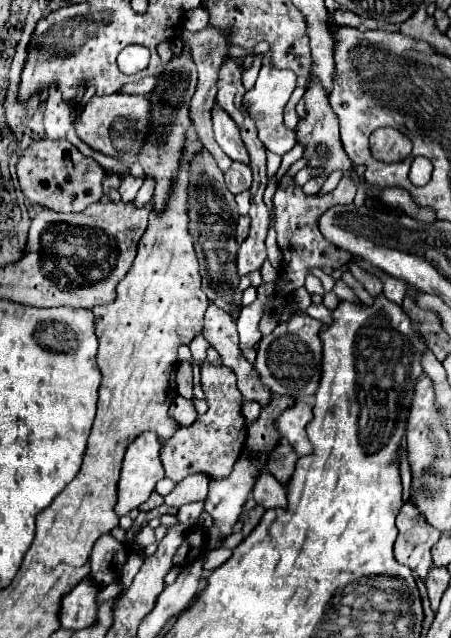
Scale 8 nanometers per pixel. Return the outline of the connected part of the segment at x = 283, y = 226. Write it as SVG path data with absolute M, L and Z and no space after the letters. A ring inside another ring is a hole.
M343 177L335 191L319 195L319 197L305 195L301 191L301 187L295 187L295 183L289 185L287 189L277 189L275 191L275 195L273 195L273 203L275 203L275 209L277 209L275 229L277 229L277 243L279 243L279 249L283 253L283 267L281 267L281 271L283 271L283 275L287 275L291 279L291 285L285 289L287 295L291 295L295 289L299 289L305 283L307 269L311 269L311 267L347 265L351 261L353 255L349 255L347 251L335 247L333 243L329 243L321 235L321 231L317 227L317 217L323 211L327 211L329 207L333 207L333 205L353 203L353 197L355 197L355 189L353 189L353 185L349 185L349 177Z

